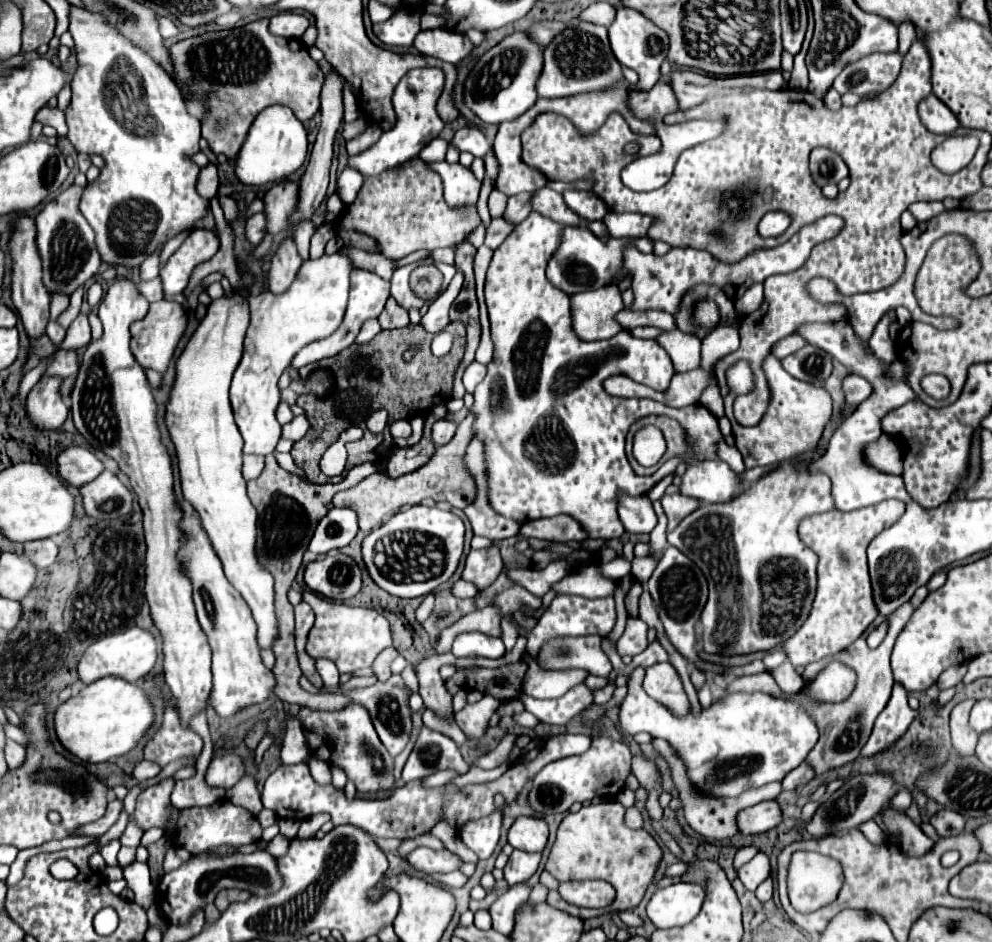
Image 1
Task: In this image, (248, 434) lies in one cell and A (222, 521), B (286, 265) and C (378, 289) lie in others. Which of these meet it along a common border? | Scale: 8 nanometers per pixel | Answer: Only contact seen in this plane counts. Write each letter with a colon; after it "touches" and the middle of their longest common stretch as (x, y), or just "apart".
A: touches (232, 376)
B: touches (289, 285)
C: touches (338, 326)

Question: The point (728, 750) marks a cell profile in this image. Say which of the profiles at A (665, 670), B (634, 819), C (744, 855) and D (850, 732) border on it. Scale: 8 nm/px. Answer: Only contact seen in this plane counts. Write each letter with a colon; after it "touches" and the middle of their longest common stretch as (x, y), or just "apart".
A: touches (663, 705)
B: apart
C: apart
D: touches (817, 729)

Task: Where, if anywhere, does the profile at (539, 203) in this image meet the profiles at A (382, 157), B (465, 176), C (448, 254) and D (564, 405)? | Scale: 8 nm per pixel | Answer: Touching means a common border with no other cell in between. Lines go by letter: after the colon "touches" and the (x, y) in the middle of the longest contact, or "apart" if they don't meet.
A: apart
B: apart
C: apart
D: touches (548, 217)

